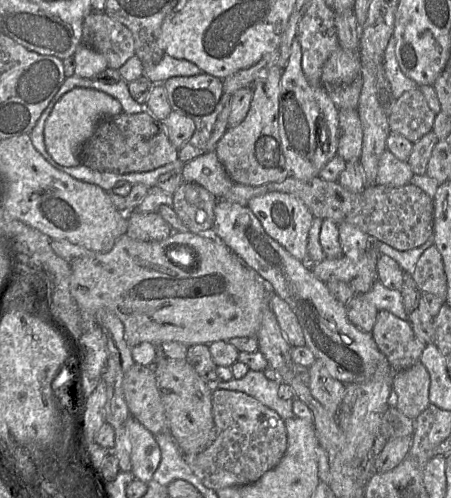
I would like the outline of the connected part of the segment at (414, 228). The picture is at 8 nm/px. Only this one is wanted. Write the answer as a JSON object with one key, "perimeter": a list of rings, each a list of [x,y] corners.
{"perimeter":[[[289,176],[282,182],[261,186],[234,183],[220,200],[247,206],[252,198],[269,192],[291,194],[307,206],[314,218],[329,219],[336,224],[352,224],[366,233],[372,241],[383,242],[399,251],[418,248],[431,235],[434,236],[434,200],[411,183],[401,187],[366,186],[361,192],[354,193],[342,187],[339,182],[325,181],[319,177],[299,180]]]}

